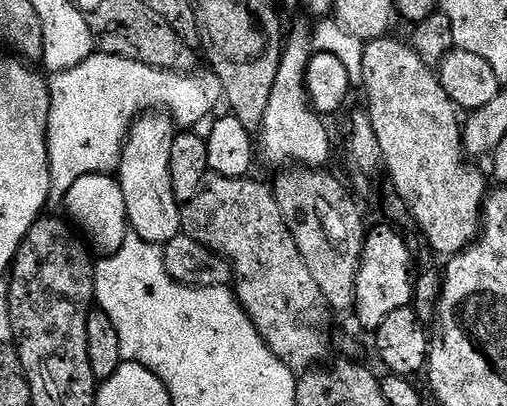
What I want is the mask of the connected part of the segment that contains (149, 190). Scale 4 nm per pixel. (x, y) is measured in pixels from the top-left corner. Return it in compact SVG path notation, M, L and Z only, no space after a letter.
M150 111L141 114L133 122L133 128L125 140L121 153L119 182L126 204L128 228L147 239L164 247L168 241L175 239L181 231L182 202L175 199L171 187L171 143L179 132L172 117L164 111Z

